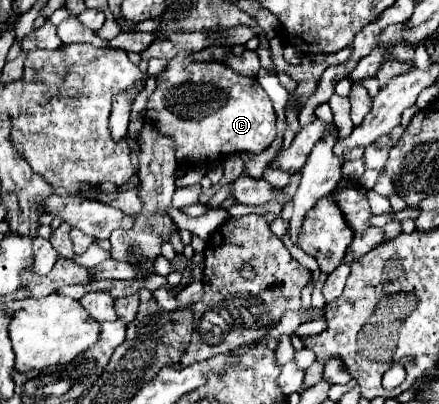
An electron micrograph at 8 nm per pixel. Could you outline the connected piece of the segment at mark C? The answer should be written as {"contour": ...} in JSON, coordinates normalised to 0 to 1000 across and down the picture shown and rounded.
{"contour":[[[410,126],[387,146],[369,181],[355,186],[355,220],[337,240],[323,304],[346,309],[364,334],[396,344],[405,408],[487,403],[533,379],[597,379],[629,344],[629,280],[615,240],[583,196],[551,191],[501,151],[446,151],[442,126]]]}

